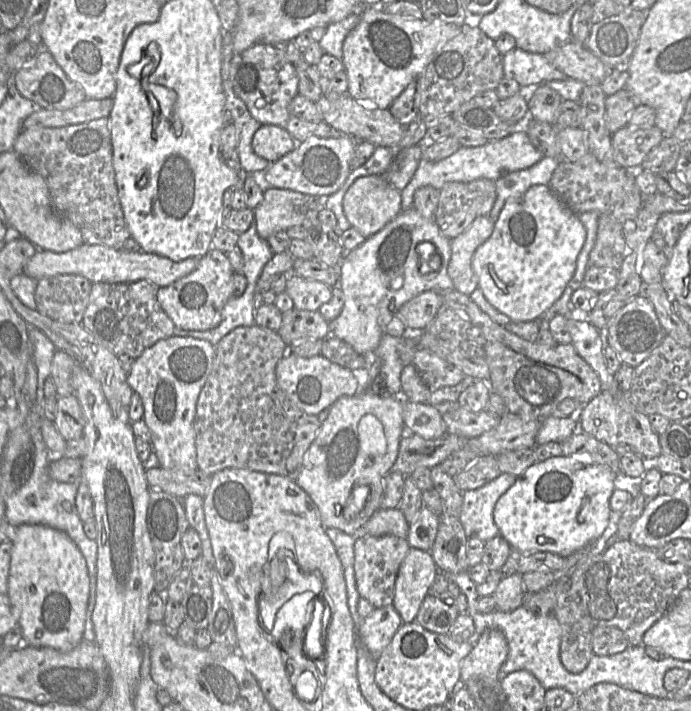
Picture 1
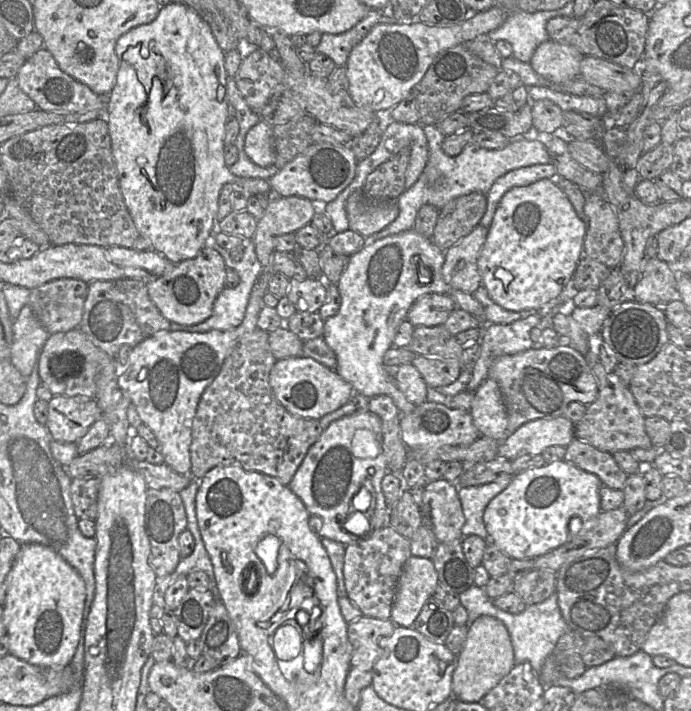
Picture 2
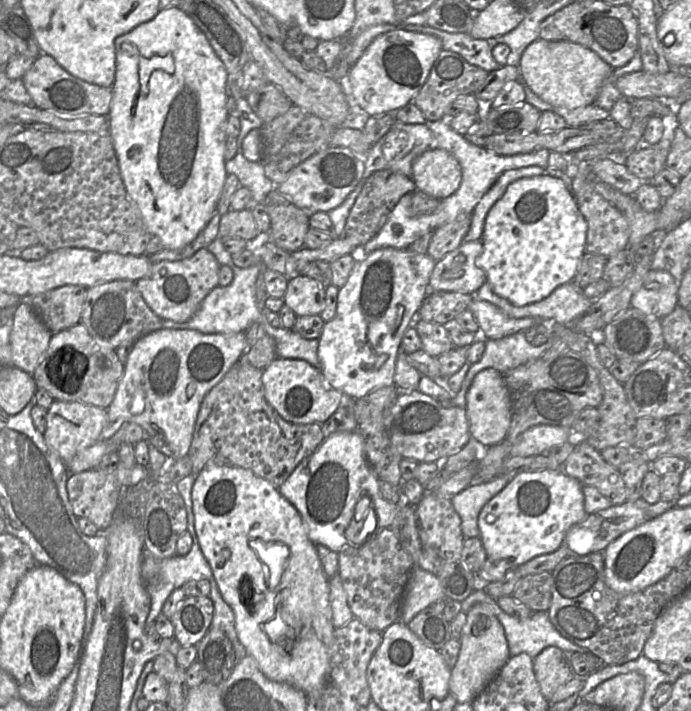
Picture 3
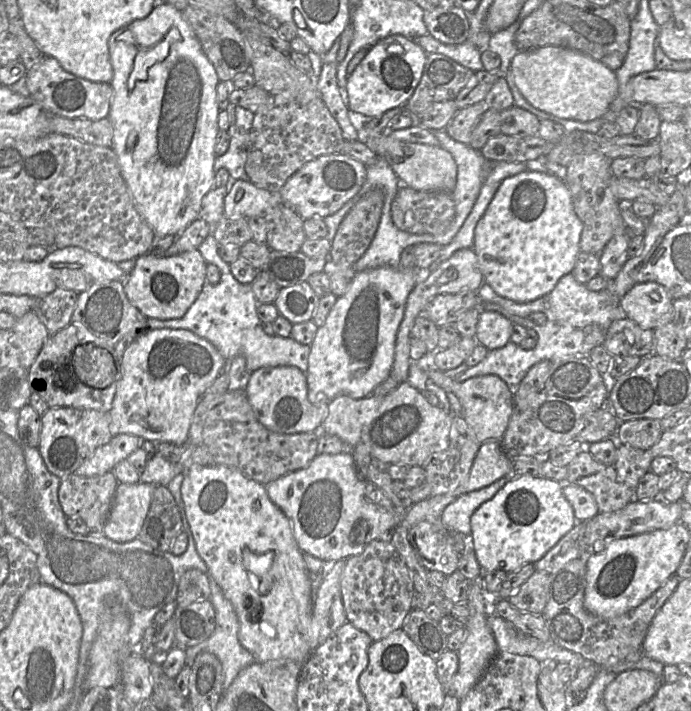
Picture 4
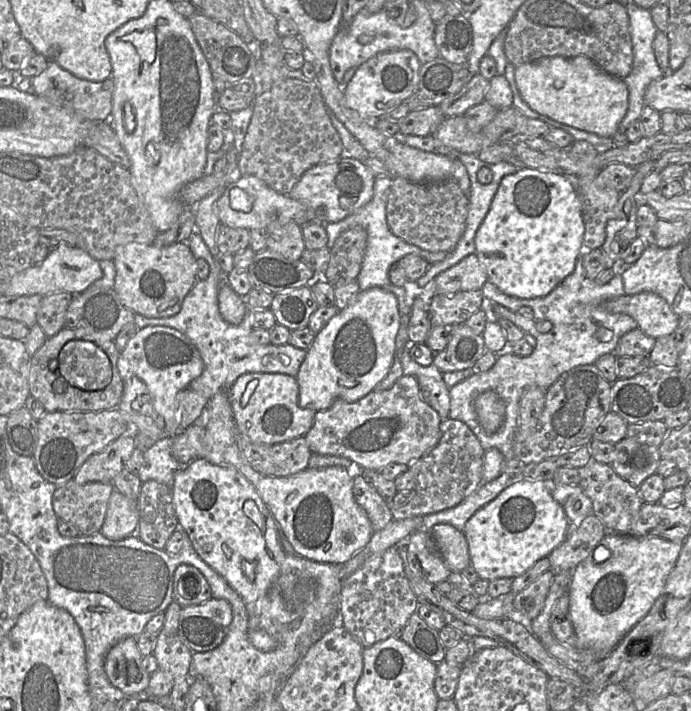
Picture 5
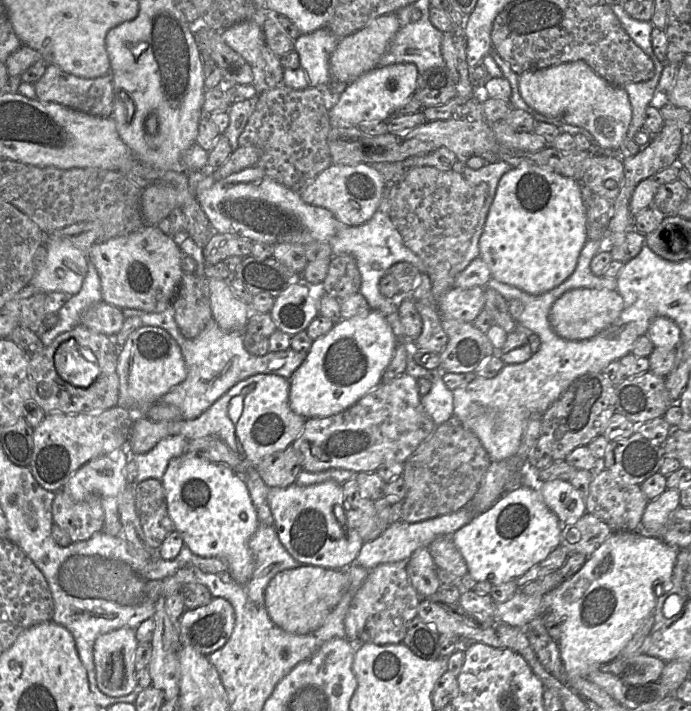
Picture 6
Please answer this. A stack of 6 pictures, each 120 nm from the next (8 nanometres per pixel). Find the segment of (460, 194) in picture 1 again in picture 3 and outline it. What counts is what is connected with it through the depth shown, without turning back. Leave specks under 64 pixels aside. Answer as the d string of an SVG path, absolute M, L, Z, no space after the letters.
M460 214L454 221L432 232L427 254L435 261L458 248L471 225L471 214Z

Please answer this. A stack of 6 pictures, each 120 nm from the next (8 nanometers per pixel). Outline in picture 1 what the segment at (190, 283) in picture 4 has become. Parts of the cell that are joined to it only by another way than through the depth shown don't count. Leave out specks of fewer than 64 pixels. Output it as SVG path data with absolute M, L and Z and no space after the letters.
M211 248L203 257L198 258L193 272L168 286L160 287L157 300L175 327L188 331L211 330L221 322L223 307L234 294L234 274L227 254Z

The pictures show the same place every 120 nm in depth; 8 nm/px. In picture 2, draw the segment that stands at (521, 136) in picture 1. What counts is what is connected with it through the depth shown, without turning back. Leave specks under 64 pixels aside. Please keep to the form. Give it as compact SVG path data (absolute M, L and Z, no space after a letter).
M422 125L428 142L428 161L417 182L405 190L397 199L399 215L380 232L365 238L365 245L387 236L397 235L413 229L416 215L423 205L441 209L451 200L473 192L488 194L494 182L509 171L536 164L551 163L547 148L537 140L511 139L503 149L488 150L468 143L462 152L451 157L444 153L442 143L445 136L436 125Z

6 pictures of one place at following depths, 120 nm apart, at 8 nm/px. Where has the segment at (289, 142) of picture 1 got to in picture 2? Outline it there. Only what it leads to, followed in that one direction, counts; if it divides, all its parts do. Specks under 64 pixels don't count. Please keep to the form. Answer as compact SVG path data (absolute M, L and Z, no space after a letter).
M260 120L245 137L244 150L250 160L260 167L271 167L276 154L272 126Z

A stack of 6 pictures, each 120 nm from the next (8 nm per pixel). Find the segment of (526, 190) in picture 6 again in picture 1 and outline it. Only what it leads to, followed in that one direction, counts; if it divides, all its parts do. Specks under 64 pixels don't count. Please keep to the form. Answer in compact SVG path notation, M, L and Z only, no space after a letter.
M533 185L521 196L513 196L505 202L495 221L493 233L475 251L472 268L486 300L512 322L539 320L561 297L575 273L577 258L586 239L586 229L578 215L549 185Z

